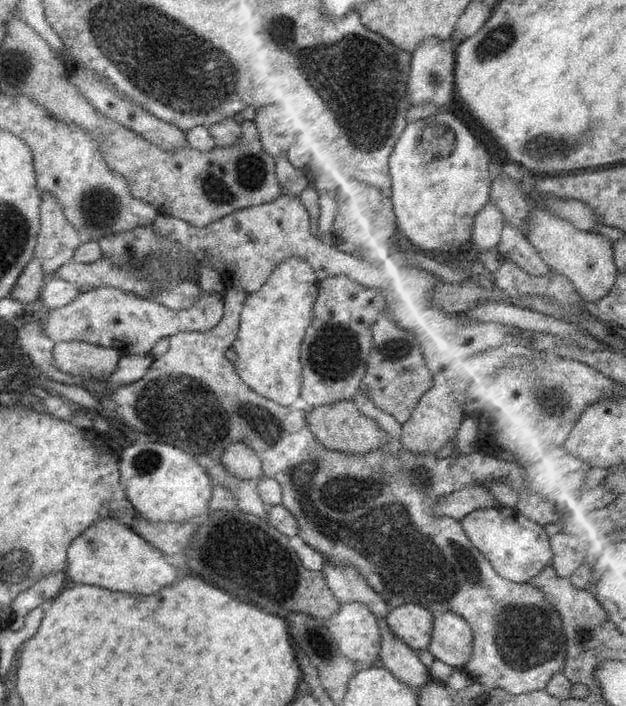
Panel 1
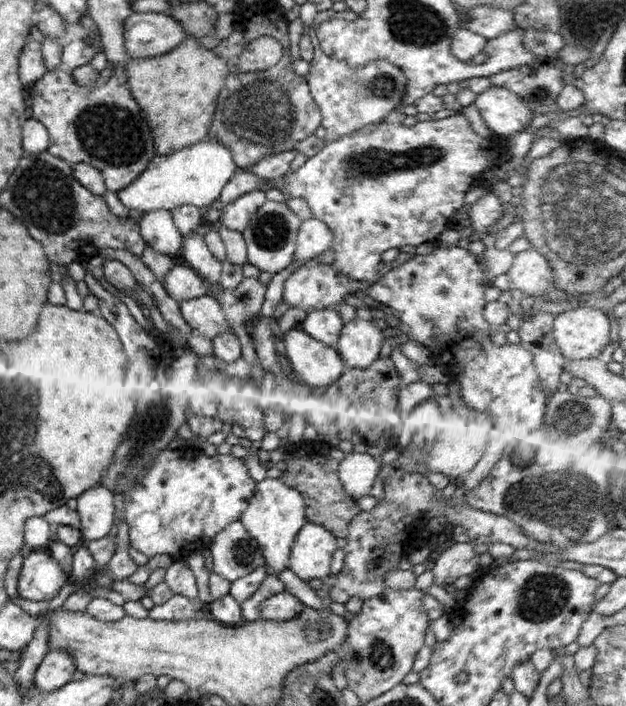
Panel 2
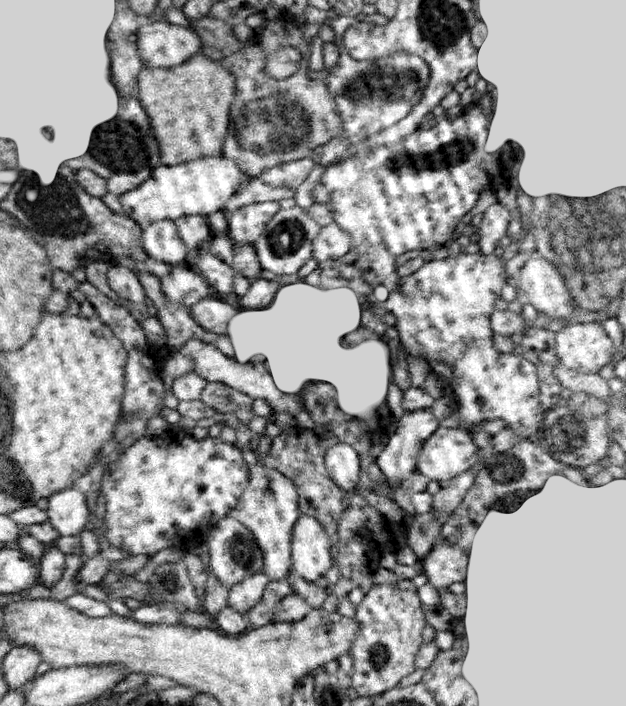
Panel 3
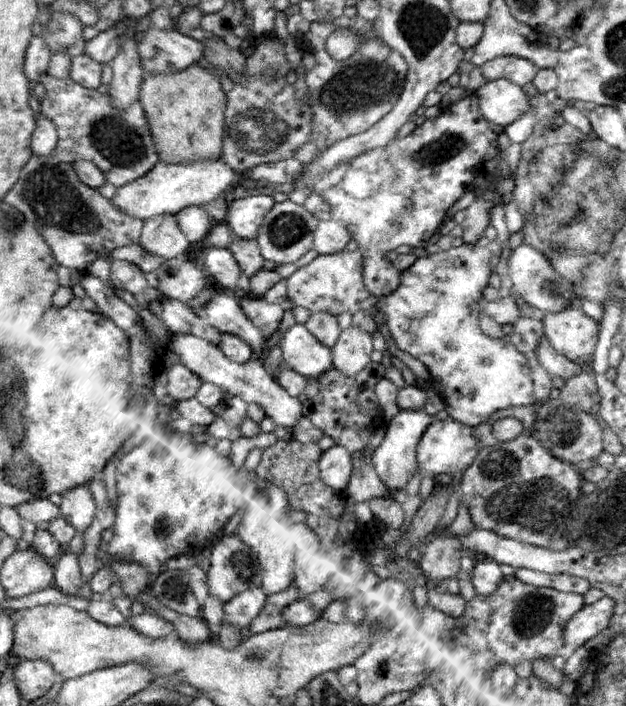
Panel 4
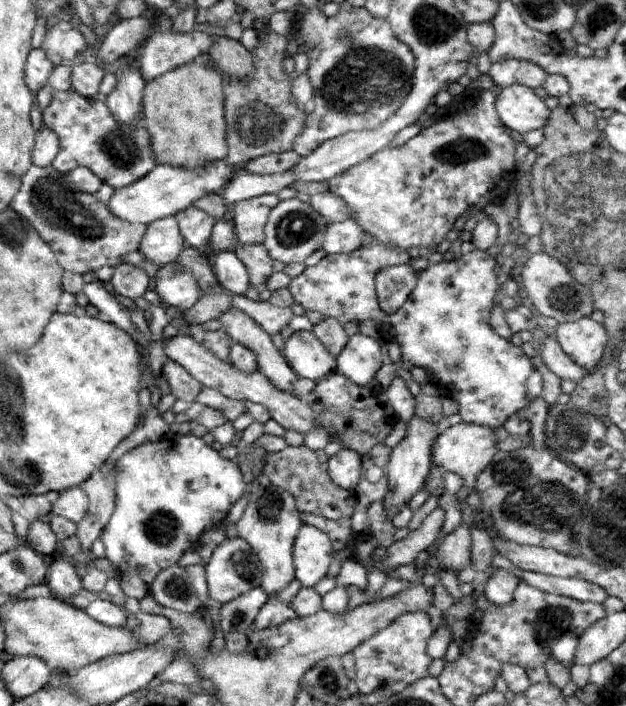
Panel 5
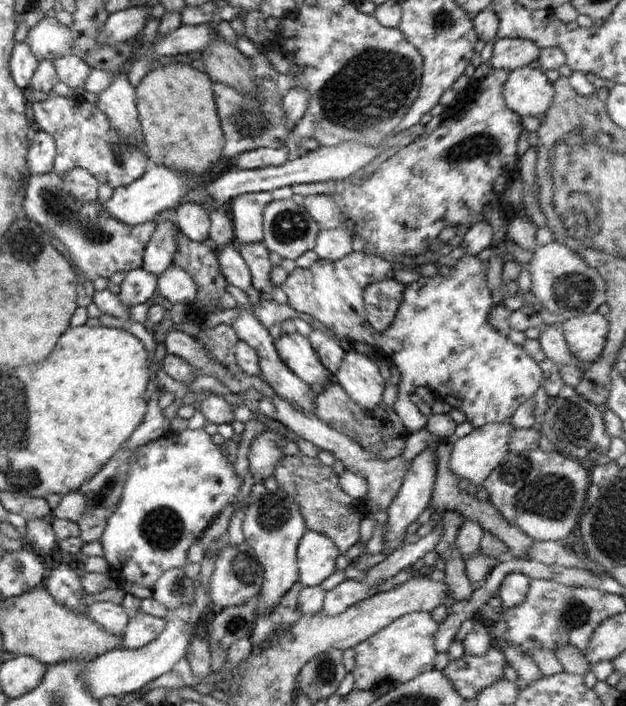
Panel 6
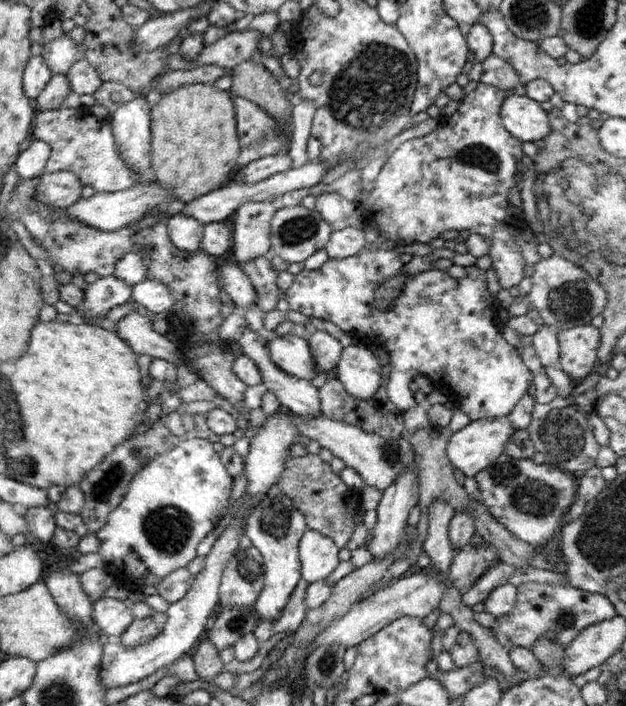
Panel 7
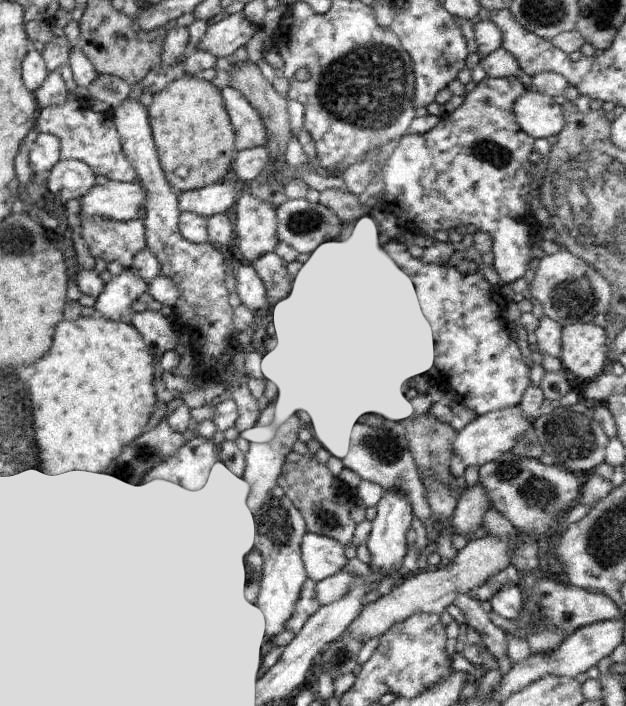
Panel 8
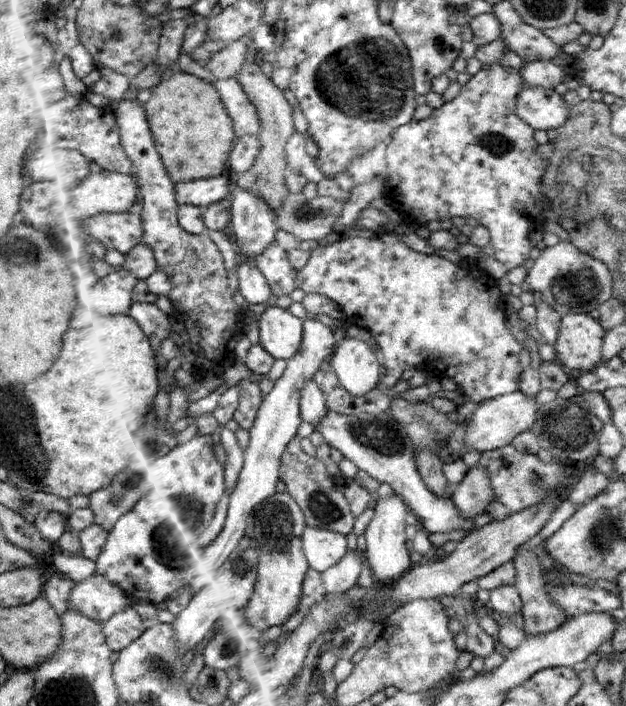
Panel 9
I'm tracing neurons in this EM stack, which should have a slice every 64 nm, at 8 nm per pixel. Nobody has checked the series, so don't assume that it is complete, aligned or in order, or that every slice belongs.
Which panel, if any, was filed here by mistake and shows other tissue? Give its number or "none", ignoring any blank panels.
1

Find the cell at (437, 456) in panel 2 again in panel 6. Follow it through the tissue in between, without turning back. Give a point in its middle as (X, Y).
(477, 456)

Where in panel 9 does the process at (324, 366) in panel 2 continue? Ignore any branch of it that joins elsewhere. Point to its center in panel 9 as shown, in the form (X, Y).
(280, 333)

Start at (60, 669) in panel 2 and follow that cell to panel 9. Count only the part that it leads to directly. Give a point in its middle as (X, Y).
(16, 695)

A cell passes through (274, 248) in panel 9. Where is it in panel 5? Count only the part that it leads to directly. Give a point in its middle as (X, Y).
(259, 265)

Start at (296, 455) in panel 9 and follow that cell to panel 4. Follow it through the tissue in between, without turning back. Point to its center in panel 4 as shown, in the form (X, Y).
(294, 467)

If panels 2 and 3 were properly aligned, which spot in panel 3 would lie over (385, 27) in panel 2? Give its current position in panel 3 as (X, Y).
(415, 26)

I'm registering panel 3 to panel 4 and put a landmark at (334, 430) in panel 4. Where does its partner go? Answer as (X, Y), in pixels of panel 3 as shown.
(340, 427)

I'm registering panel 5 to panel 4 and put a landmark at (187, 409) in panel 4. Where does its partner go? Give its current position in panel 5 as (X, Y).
(190, 413)

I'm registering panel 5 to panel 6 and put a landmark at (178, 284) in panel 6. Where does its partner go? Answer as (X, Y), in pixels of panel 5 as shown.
(172, 286)

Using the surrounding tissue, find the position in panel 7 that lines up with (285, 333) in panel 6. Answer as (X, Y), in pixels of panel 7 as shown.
(286, 339)

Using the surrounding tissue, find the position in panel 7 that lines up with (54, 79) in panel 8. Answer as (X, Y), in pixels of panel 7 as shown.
(55, 86)

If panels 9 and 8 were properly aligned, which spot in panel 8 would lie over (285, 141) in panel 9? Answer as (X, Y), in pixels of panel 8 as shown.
(288, 149)

